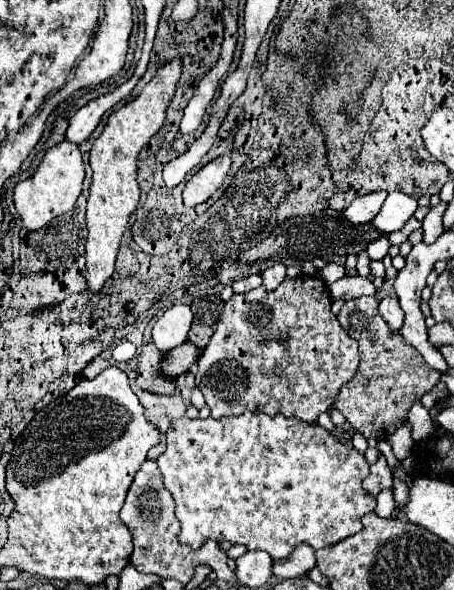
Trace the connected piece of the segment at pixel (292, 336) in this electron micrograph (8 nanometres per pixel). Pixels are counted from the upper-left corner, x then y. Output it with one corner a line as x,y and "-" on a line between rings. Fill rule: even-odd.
300,275
296,279
286,277
286,281
280,283
274,291
256,287
226,301
214,335
198,359
196,371
196,387
204,393
210,415
214,419
220,419
242,415
246,411
266,415
282,413
284,417
296,417
306,423
316,423
318,415
328,411
330,405
336,401
336,393
340,391
340,387
356,373
360,361
358,341
354,341
340,327
336,315
331,311
331,305
328,285
316,275
-
268,333
282,333
282,339
266,339
264,335

